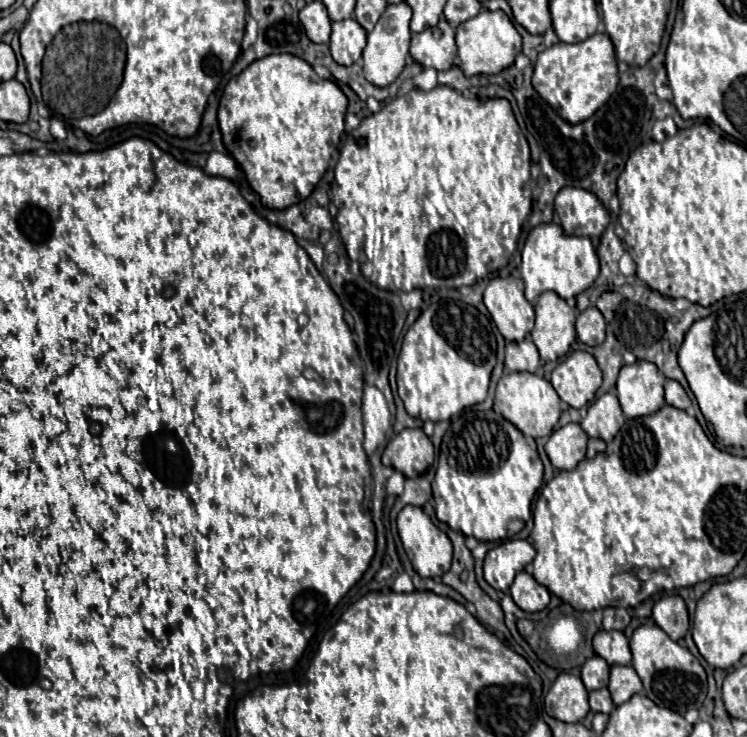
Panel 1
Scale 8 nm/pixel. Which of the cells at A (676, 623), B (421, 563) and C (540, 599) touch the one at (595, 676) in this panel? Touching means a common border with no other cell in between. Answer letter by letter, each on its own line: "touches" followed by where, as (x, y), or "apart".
A: apart
B: apart
C: apart

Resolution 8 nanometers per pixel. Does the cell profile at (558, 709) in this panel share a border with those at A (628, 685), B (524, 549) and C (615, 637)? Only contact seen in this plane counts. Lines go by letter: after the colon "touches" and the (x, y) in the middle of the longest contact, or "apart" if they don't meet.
A: apart
B: apart
C: apart

